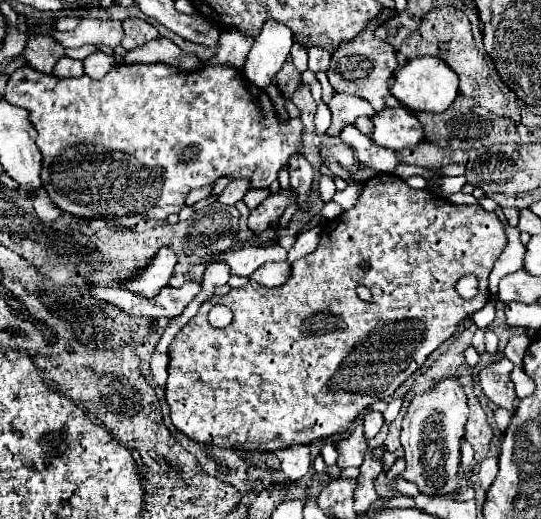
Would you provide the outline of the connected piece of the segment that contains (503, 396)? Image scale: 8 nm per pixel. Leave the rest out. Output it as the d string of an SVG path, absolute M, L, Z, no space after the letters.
M501 357L501 359L481 367L479 383L481 383L483 393L497 407L505 407L509 411L515 411L517 395L515 395L515 385L509 377L511 371L513 371L513 363L507 357Z

